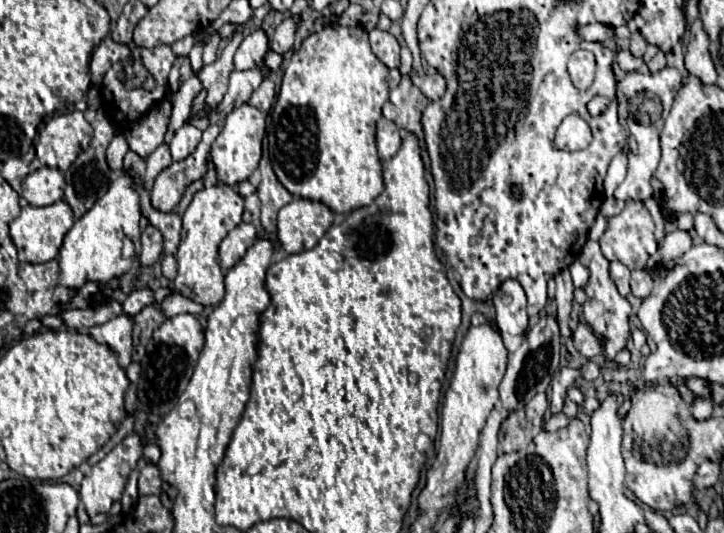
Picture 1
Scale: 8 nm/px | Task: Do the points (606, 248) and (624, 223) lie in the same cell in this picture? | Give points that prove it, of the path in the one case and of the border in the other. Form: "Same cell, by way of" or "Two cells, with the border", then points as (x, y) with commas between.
Same cell, by way of (610, 234)

